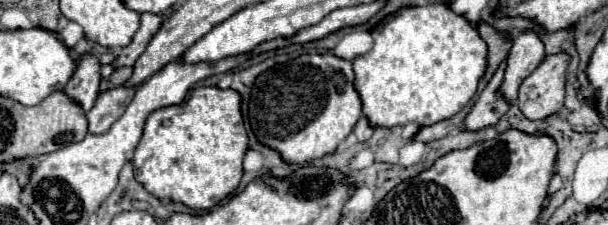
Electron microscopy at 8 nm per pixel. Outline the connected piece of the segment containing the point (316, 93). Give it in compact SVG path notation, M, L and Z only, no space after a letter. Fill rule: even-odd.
M299 55L261 73L251 89L249 123L257 141L273 147L285 163L305 165L333 153L361 117L351 61L327 55Z

